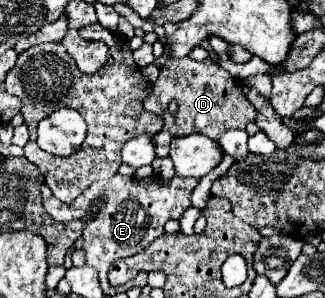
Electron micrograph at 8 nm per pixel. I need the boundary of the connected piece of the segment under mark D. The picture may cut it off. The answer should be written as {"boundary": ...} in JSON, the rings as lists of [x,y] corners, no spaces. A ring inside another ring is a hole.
{"boundary":[[[190,58],[166,60],[166,64],[160,68],[158,80],[154,82],[154,90],[144,100],[144,110],[164,118],[164,128],[154,136],[156,156],[160,158],[168,156],[170,142],[176,136],[188,136],[192,132],[198,132],[218,140],[220,134],[224,134],[224,130],[246,128],[246,124],[256,122],[256,108],[248,102],[240,80],[230,76],[210,58],[202,62]],[[170,100],[178,102],[176,114],[168,112]]]}

